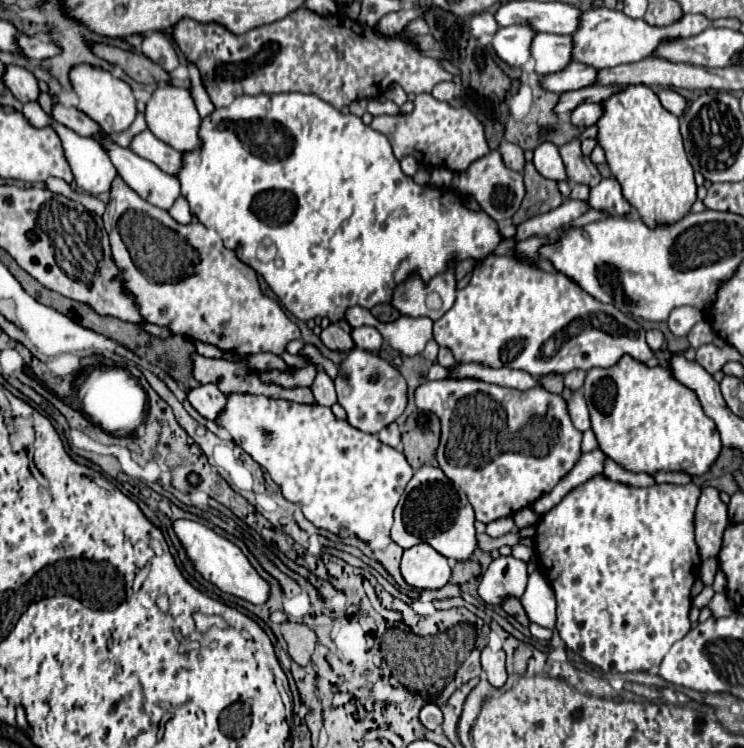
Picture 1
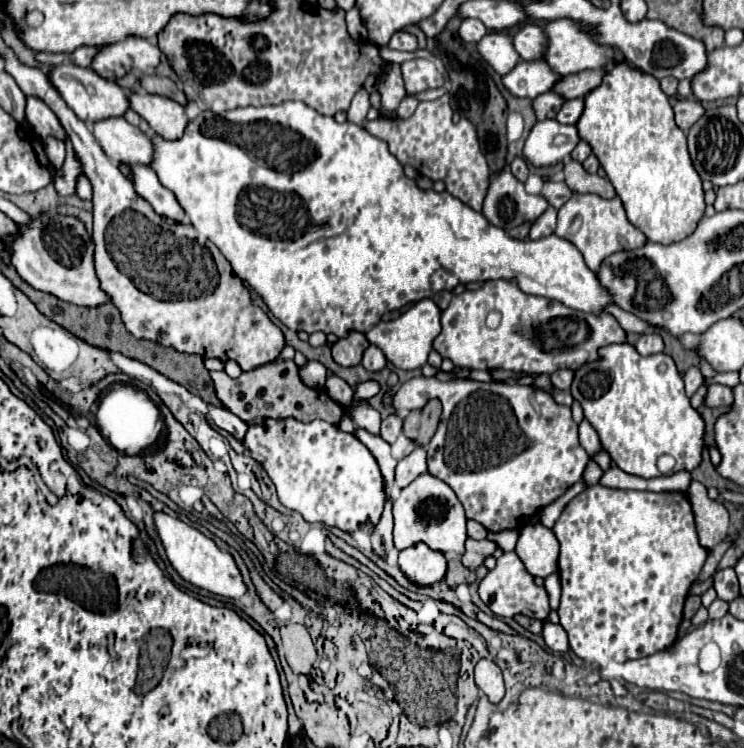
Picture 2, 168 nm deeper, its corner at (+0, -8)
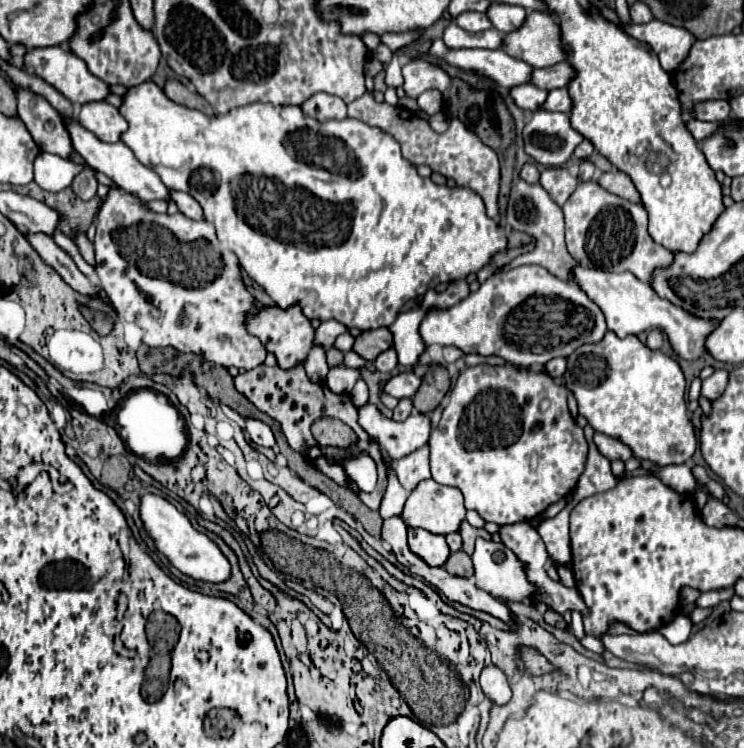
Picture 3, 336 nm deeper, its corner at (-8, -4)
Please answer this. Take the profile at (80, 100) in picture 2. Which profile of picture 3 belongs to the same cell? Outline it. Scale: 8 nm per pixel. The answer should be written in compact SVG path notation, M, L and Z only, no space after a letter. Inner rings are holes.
M45 46L45 48L31 48L23 56L23 64L29 72L41 76L45 82L53 84L65 98L69 98L73 104L85 104L89 100L103 100L109 94L109 88L103 80L93 76L85 62L79 56L73 56L65 46Z

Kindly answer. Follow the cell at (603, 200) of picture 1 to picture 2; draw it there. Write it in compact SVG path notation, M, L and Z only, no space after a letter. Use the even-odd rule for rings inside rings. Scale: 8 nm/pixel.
M573 194L567 204L561 206L557 216L557 230L555 234L563 240L569 240L581 254L589 270L597 270L601 260L605 260L609 254L625 250L625 248L639 248L647 242L645 234L633 226L623 210L623 204L619 198L605 200L597 194Z

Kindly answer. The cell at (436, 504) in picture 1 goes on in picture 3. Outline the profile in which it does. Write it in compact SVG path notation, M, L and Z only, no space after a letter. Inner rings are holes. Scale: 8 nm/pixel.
M431 478L419 482L407 498L403 520L407 526L425 528L433 534L459 532L459 524L465 520L461 490L437 484Z

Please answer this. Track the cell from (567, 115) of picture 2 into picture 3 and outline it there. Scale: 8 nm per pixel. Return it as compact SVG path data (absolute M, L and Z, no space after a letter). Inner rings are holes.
M555 88L549 90L547 100L543 102L541 110L557 110L557 112L569 112L569 94L565 88Z

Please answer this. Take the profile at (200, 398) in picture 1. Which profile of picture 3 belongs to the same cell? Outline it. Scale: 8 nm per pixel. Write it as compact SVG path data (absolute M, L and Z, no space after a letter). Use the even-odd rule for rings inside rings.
M247 418L245 420L247 426L245 426L245 432L247 436L251 438L251 442L259 444L259 446L267 446L267 448L275 448L275 436L271 432L271 428L259 420L253 420L253 418Z

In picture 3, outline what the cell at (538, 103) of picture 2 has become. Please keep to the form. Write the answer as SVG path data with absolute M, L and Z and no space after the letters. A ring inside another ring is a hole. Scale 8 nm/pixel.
M519 84L509 88L509 96L513 98L513 102L519 108L527 108L527 110L539 110L537 104L541 104L541 100L545 100L545 90L541 88L533 88L533 84Z

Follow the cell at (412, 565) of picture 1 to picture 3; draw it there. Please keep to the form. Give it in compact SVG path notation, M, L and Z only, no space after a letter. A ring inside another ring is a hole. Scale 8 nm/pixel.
M407 528L409 532L409 548L419 558L423 558L429 566L443 566L449 558L451 550L445 542L445 536L425 532L423 528Z

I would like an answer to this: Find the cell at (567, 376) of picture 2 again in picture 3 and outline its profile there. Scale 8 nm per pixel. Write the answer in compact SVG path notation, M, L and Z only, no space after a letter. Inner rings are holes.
M553 358L545 364L545 372L553 378L561 378L565 372L565 358Z

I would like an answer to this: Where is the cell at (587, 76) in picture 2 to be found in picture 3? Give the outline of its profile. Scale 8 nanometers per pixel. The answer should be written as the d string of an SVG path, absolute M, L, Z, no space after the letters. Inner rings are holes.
M559 62L549 68L533 68L531 72L531 84L535 84L541 90L565 88L565 84L571 78L573 78L573 68L569 68L567 62Z

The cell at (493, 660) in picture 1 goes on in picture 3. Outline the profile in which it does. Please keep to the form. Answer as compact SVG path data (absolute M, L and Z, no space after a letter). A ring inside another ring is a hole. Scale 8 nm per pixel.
M489 664L489 666L481 672L481 688L483 688L485 696L491 698L491 700L493 700L495 704L499 704L499 706L503 706L503 704L507 704L507 702L511 700L511 688L509 688L509 684L507 684L507 678L505 678L505 674L503 674L497 666L493 666L493 664Z

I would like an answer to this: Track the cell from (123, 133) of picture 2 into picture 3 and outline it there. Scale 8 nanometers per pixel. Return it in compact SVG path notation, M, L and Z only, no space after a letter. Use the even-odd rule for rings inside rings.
M105 100L83 104L79 112L79 124L105 142L119 142L121 132L127 128L119 110Z

